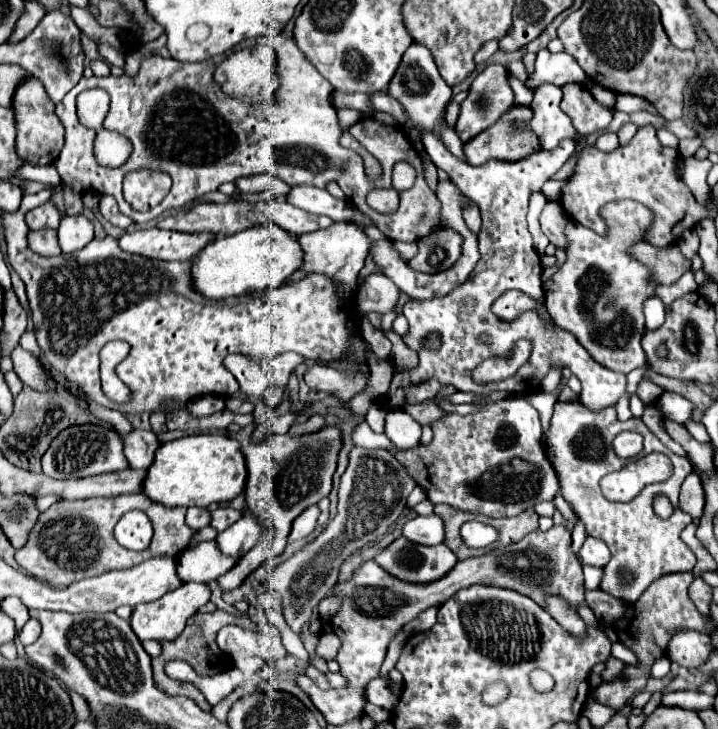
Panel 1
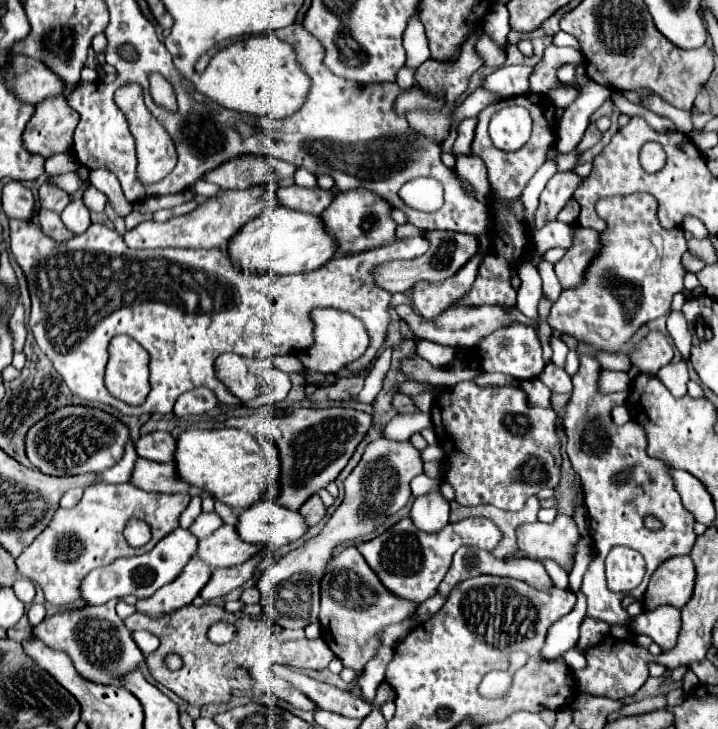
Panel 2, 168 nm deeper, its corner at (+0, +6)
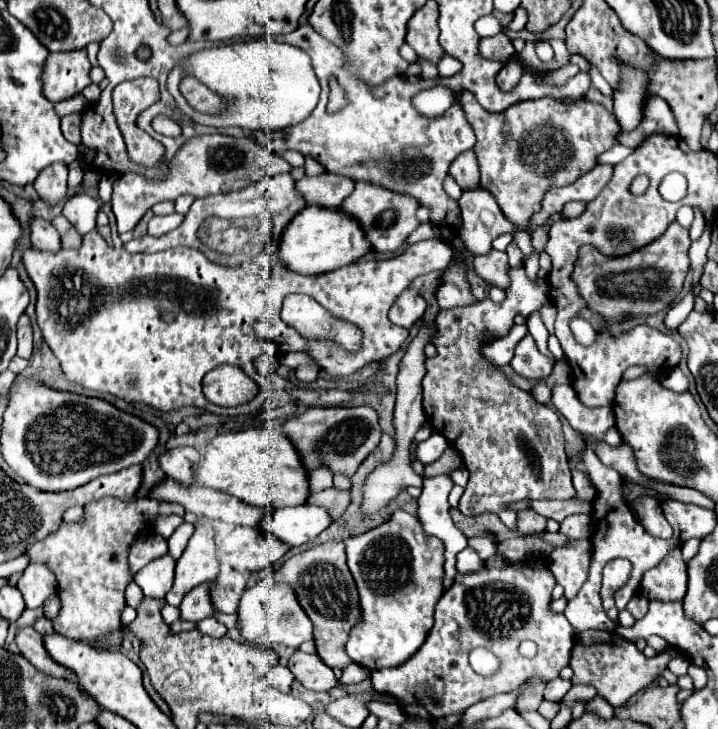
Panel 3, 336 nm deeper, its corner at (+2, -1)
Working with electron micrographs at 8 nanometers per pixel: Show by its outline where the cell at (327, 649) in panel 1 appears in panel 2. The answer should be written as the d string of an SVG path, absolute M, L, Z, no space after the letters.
M321 637L287 641L281 645L281 655L285 657L287 665L303 669L325 669L329 661L335 657Z

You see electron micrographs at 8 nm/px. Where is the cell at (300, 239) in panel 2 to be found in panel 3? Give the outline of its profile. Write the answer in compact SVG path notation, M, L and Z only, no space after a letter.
M307 206L299 212L291 224L285 228L285 234L279 242L277 258L285 262L293 272L301 274L321 274L347 264L357 262L359 258L371 252L371 244L361 228L361 224L341 208L317 208Z

